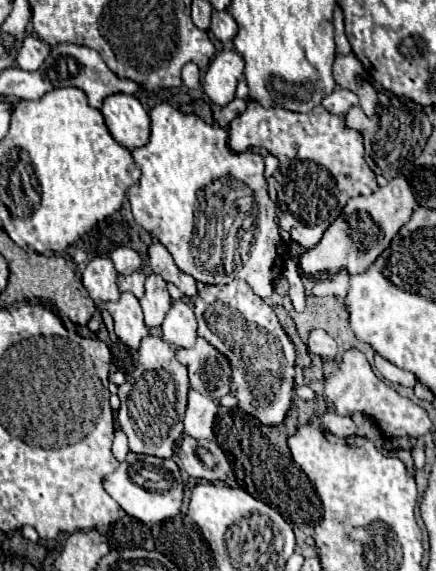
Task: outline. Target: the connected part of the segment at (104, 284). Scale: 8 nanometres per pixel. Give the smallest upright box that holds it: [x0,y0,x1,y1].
[82,256,120,304]

